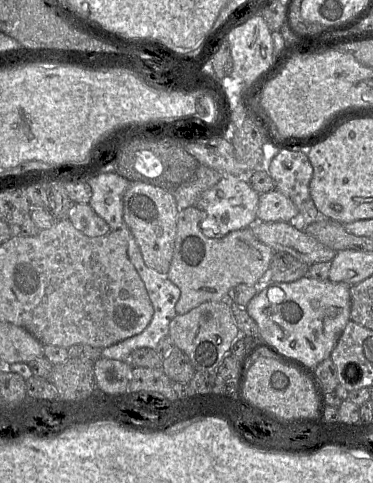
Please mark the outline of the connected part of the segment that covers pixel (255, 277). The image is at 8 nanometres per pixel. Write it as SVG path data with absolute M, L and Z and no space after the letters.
M190 206L178 212L173 257L167 272L169 280L181 292L180 298L175 305L178 315L185 314L207 301L226 300L229 290L239 284L261 285L261 281L268 276L274 253L271 247L262 243L254 235L250 227L231 231L221 238L210 238L202 233L200 223L201 210L197 206Z

